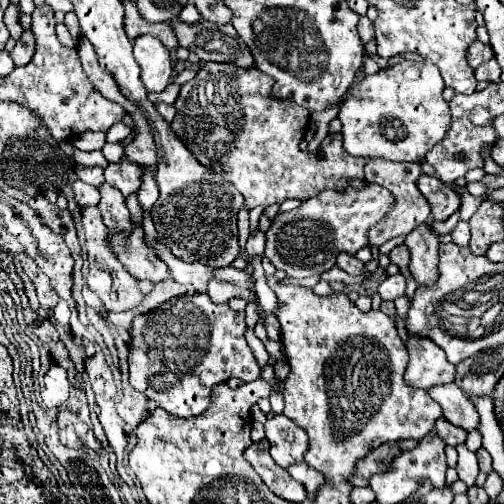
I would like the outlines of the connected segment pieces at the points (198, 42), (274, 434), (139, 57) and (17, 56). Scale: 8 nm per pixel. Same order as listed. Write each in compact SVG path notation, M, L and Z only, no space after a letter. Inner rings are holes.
M168 21L172 31L176 33L178 45L198 53L200 61L218 61L218 63L234 63L238 67L252 67L252 55L244 41L240 41L236 29L226 25L216 25L212 21L198 21L198 23L182 23L182 21Z
M274 415L266 421L266 439L270 441L272 459L282 469L304 461L304 453L308 451L308 435L286 415Z
M152 35L134 41L134 59L142 69L142 83L150 93L160 93L168 87L172 77L170 51Z
M24 31L18 43L14 45L14 49L10 51L10 57L16 65L26 65L30 63L32 55L34 55L34 37L32 37L32 31Z

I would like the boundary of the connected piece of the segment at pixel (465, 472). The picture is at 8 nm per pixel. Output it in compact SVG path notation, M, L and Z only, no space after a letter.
M462 443L456 447L458 449L458 463L456 463L456 471L458 471L458 477L468 485L472 487L474 481L476 481L476 475L478 475L478 463L476 463L476 455L472 451L468 451L468 447Z

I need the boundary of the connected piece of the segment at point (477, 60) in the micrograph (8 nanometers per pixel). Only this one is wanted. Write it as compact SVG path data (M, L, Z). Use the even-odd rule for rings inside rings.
M474 41L474 43L470 45L470 49L468 49L468 55L466 55L468 65L470 65L472 69L476 69L480 63L484 63L484 61L488 61L488 59L492 59L492 57L494 57L492 47L482 45L480 41Z

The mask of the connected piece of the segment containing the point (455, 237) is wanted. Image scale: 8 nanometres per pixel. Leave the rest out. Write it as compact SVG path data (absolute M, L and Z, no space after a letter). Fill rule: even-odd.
M458 221L458 225L452 229L452 241L460 247L466 247L468 241L470 241L470 227L466 221Z

